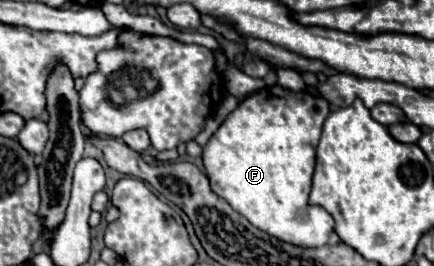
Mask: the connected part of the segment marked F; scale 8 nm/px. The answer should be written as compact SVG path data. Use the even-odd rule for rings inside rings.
M276 86L258 90L250 94L240 106L222 122L222 126L212 134L208 144L204 146L204 170L210 178L212 190L224 198L238 214L248 218L252 226L280 238L282 242L316 248L328 244L330 234L334 232L334 218L320 206L308 204L310 184L316 162L316 146L320 140L324 118L330 114L330 104L308 92L290 92L282 88L282 106L280 92Z

